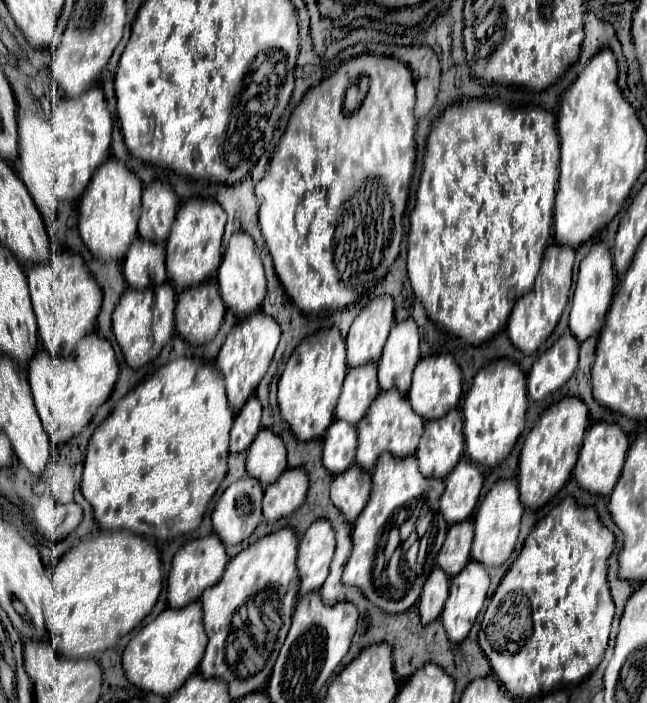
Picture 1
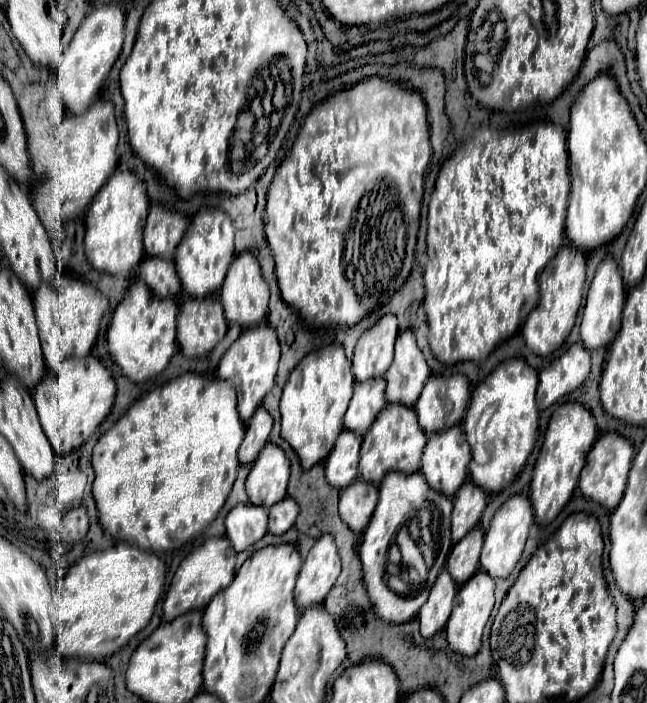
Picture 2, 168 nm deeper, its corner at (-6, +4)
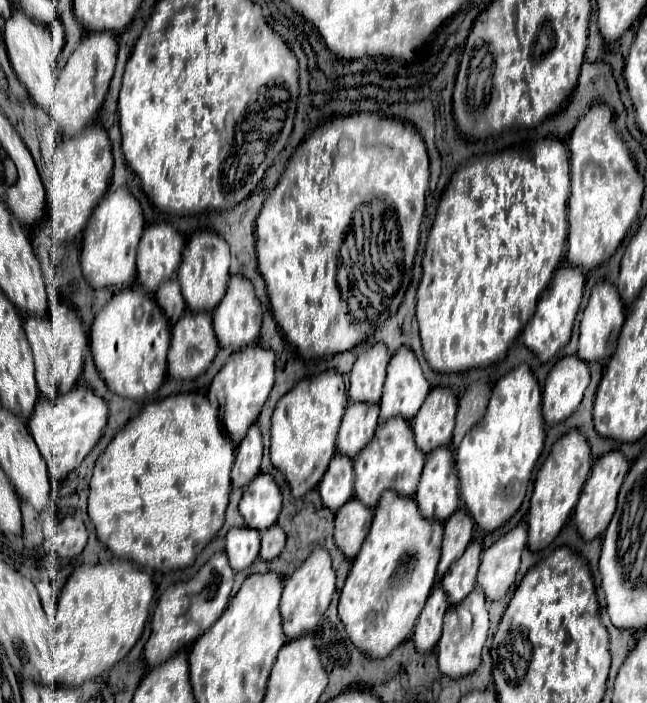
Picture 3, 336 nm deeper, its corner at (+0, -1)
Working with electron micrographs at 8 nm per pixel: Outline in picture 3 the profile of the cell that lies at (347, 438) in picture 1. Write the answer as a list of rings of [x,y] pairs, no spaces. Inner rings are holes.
[[[335,454],[329,462],[325,476],[319,482],[323,504],[329,510],[337,510],[353,496],[353,460],[345,454]]]

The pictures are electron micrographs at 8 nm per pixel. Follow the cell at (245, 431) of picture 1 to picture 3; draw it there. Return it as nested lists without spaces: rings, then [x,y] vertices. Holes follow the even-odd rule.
[[[253,424],[249,428],[249,434],[245,436],[245,442],[241,442],[241,446],[237,446],[235,464],[233,464],[233,472],[231,472],[235,488],[247,486],[259,474],[261,456],[263,456],[263,438],[261,438],[259,426]]]

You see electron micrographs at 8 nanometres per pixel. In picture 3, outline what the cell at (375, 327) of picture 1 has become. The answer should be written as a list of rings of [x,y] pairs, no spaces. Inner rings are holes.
[[[377,342],[375,346],[363,350],[363,354],[357,356],[351,370],[351,378],[349,378],[351,400],[363,400],[363,402],[381,400],[389,358],[391,354],[383,342]]]

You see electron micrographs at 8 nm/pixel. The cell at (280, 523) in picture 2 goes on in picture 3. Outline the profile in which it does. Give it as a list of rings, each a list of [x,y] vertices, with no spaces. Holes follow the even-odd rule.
[[[279,524],[269,526],[269,530],[261,532],[261,558],[263,560],[273,560],[281,554],[285,546],[285,532]]]

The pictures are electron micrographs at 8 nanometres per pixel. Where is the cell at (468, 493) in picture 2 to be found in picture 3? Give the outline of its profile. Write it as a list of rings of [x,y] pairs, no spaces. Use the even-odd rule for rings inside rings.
[[[455,510],[447,520],[445,520],[445,536],[443,536],[443,548],[441,548],[441,560],[439,560],[439,576],[443,576],[449,566],[463,554],[467,544],[473,538],[473,528],[475,522],[465,514],[465,510]]]

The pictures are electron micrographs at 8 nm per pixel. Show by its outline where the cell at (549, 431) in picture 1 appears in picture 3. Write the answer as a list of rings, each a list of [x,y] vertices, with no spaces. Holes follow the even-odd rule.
[[[571,430],[555,442],[553,452],[545,460],[545,464],[539,468],[535,486],[533,486],[529,520],[527,520],[527,524],[529,524],[529,542],[527,544],[531,550],[547,548],[555,540],[555,536],[563,528],[567,516],[571,514],[571,510],[577,504],[579,492],[589,476],[591,464],[593,464],[593,460],[591,460],[591,450],[589,450],[587,438],[579,430]]]

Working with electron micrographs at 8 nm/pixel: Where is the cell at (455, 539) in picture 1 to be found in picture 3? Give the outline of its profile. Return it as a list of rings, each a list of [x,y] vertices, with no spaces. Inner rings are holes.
[[[471,542],[469,550],[465,550],[465,554],[461,554],[459,562],[453,562],[453,570],[449,570],[449,574],[445,574],[445,578],[441,580],[443,590],[447,592],[451,604],[461,602],[475,588],[481,550],[483,550],[481,544]]]

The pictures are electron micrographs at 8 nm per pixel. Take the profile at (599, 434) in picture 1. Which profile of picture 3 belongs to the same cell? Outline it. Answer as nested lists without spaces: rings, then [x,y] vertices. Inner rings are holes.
[[[617,450],[607,452],[595,460],[591,474],[581,490],[579,502],[575,506],[575,522],[577,522],[577,528],[585,540],[593,540],[595,536],[601,536],[605,532],[605,526],[609,526],[613,512],[615,512],[615,506],[617,506],[617,494],[619,494],[619,488],[623,484],[627,470],[629,470],[629,462]]]

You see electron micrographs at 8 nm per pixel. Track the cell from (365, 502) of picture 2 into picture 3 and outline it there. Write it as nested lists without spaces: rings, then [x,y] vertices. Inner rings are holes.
[[[351,498],[335,512],[335,544],[343,550],[343,554],[353,560],[369,532],[373,520],[373,510],[357,498]]]

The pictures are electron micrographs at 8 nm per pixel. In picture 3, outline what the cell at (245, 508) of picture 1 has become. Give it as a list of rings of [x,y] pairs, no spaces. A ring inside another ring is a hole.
[[[231,528],[227,532],[227,556],[231,562],[231,568],[235,572],[245,570],[257,556],[259,556],[259,546],[261,546],[261,532],[253,528]]]

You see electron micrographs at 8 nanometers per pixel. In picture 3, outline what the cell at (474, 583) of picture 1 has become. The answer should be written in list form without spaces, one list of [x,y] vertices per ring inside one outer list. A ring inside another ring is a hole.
[[[481,588],[473,590],[465,602],[459,602],[457,606],[451,606],[445,614],[443,622],[443,634],[435,650],[439,650],[439,670],[445,676],[459,678],[465,674],[471,674],[481,664],[481,648],[487,638],[489,630],[489,612],[487,612],[487,598],[481,594]]]

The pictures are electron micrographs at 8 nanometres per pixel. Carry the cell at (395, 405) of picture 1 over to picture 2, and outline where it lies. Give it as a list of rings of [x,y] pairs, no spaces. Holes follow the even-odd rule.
[[[387,405],[379,417],[375,419],[373,427],[365,433],[361,443],[361,459],[359,459],[359,473],[367,483],[379,485],[385,473],[401,471],[401,473],[417,473],[421,469],[423,449],[427,445],[427,433],[419,429],[415,411],[405,405]]]

